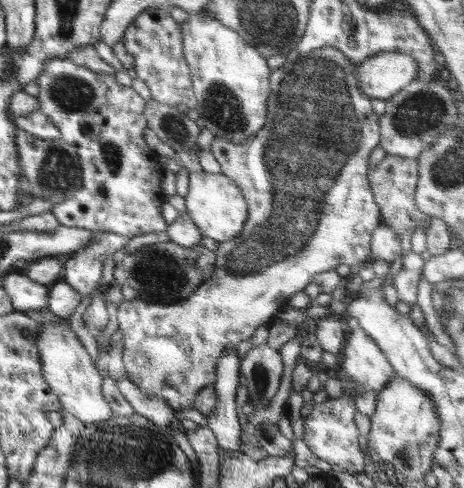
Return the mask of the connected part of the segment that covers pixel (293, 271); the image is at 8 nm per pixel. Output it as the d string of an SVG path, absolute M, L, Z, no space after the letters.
M324 46L313 50L300 57L298 61L288 65L285 63L281 68L273 70L270 75L270 96L267 100L267 117L264 126L251 136L244 144L232 144L222 137L216 136L209 150L217 158L221 165L221 173L233 180L242 191L244 200L248 205L248 218L243 229L232 240L218 243L215 254L218 258L214 273L208 280L184 301L178 304L162 305L146 303L144 300L128 300L118 304L118 329L124 335L124 352L122 352L124 366L127 372L127 379L139 386L144 392L154 394L166 401L174 411L194 409L194 398L206 386L216 382L216 367L218 359L224 349L237 346L244 340L254 337L254 333L260 327L269 326L282 309L286 308L290 297L294 296L312 282L312 278L320 272L336 270L339 265L354 266L366 263L371 252L371 236L381 223L381 212L375 203L373 192L369 185L369 172L372 167L369 164L369 156L372 150L379 145L381 136L379 133L379 116L373 111L371 98L366 96L359 87L357 66L348 60L337 48Z

